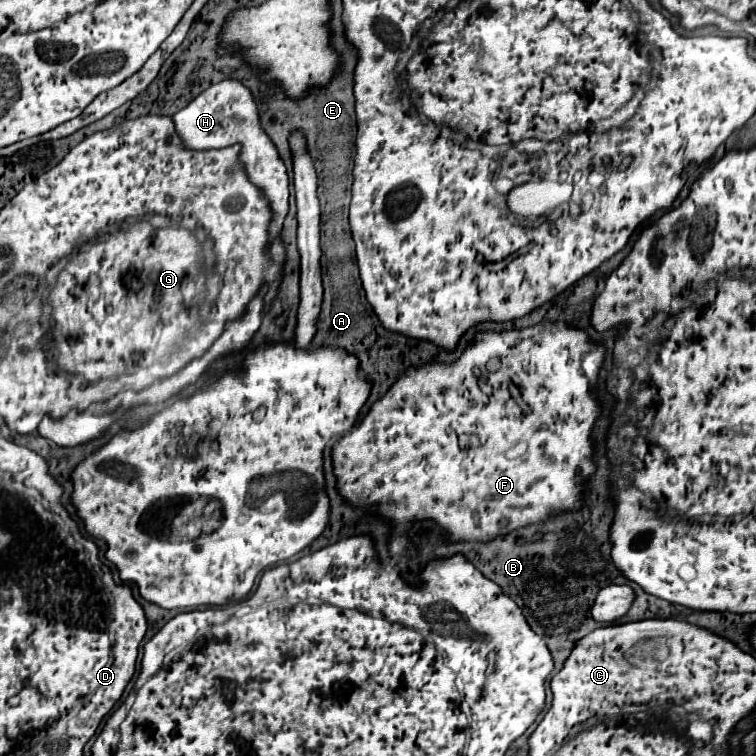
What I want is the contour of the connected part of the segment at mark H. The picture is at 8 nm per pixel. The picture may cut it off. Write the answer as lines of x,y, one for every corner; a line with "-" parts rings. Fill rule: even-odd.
224,80
212,84
200,96
196,96
186,108
172,116
176,136
182,140
182,146
188,150
216,150
232,144
240,144
238,160
246,168
248,180
258,186
258,190
268,200
272,218
270,218
270,242
278,238
282,230
282,222
288,214
288,174
284,162
278,156
272,140
262,132
258,122
256,102
246,86
238,80

